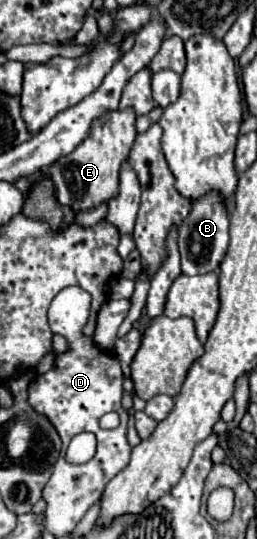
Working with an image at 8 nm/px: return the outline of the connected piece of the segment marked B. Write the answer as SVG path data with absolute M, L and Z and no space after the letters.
M209 193L193 203L189 217L179 227L179 253L183 275L205 275L219 269L219 259L229 247L229 217L223 199L217 193Z

